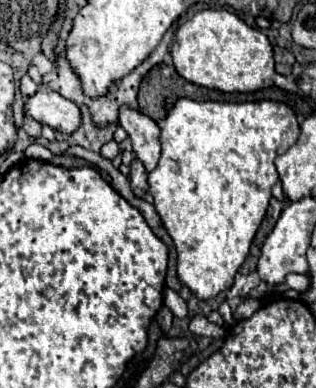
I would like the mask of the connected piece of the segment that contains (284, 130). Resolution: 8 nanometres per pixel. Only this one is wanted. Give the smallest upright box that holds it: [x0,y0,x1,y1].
[149,99,299,301]

